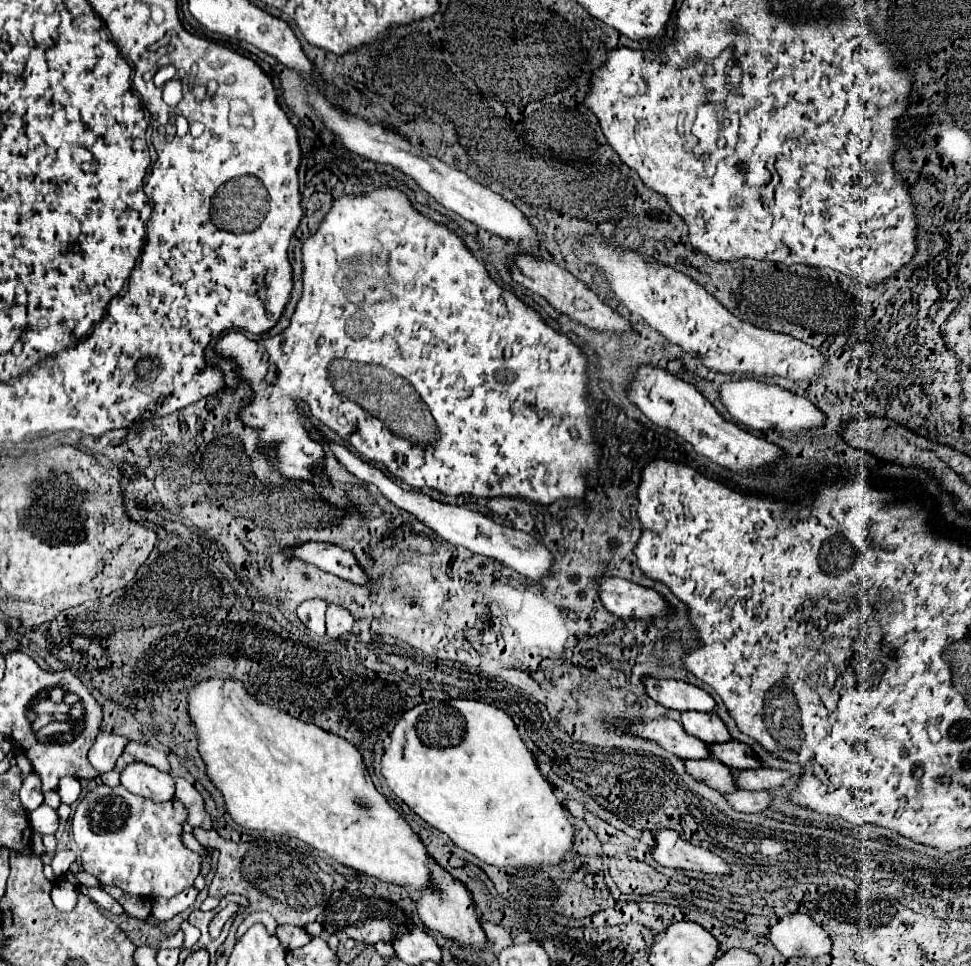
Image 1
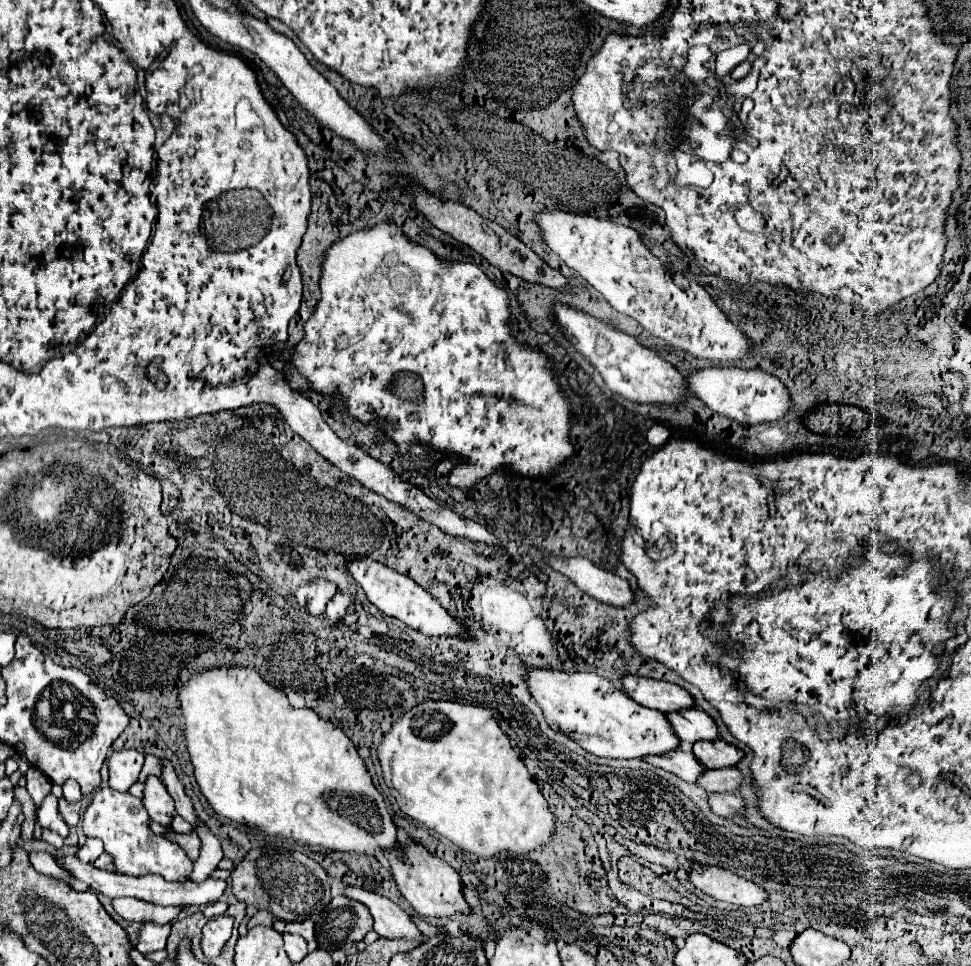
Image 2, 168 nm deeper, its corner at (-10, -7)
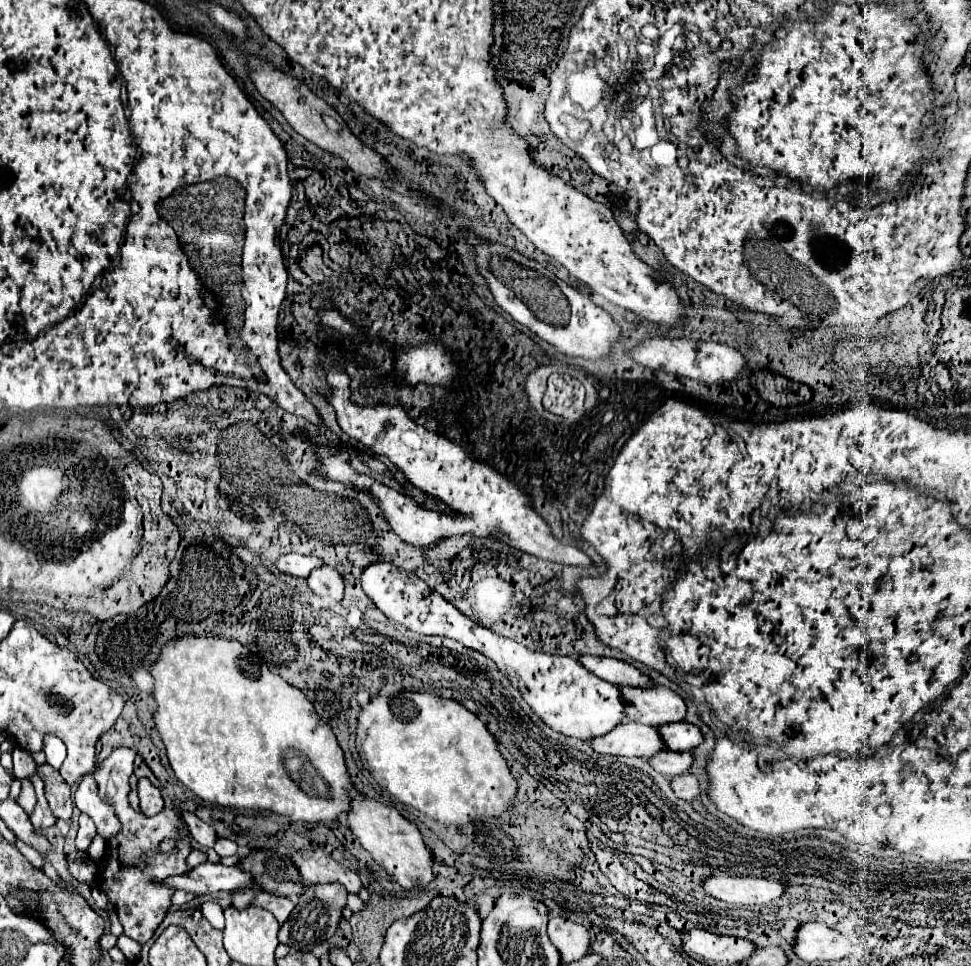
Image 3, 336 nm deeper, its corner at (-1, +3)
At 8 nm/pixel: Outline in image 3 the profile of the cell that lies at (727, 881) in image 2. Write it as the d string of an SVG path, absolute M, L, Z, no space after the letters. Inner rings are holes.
M712 876L704 882L704 890L728 904L736 906L752 906L766 904L784 894L784 884L778 880L766 880L756 876L732 878L732 876Z

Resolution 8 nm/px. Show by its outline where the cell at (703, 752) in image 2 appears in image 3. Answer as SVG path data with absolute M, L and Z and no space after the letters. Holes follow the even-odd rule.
M674 722L658 728L658 734L662 734L662 742L666 742L668 750L690 750L702 742L702 734L694 724L688 722Z

